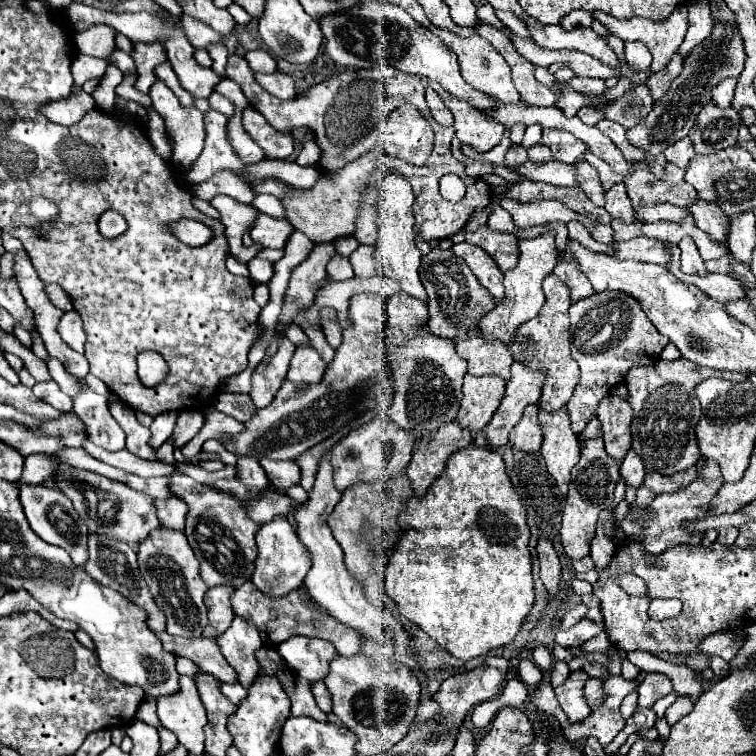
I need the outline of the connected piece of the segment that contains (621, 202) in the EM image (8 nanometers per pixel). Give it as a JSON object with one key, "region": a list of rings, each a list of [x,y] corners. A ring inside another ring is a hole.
{"region":[[[615,183],[611,189],[605,191],[605,209],[613,215],[613,217],[621,217],[623,221],[633,221],[633,207],[631,207],[631,199],[627,199],[627,187],[625,183]]]}

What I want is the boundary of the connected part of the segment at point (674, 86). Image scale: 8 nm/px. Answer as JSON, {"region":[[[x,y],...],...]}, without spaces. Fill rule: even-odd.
{"region":[[[717,21],[713,25],[711,35],[691,51],[691,55],[683,61],[683,71],[679,77],[671,83],[669,91],[655,101],[651,113],[635,127],[627,131],[629,143],[635,147],[641,147],[649,151],[651,155],[661,155],[673,141],[687,137],[689,129],[695,125],[695,117],[699,115],[701,107],[711,99],[711,91],[715,83],[719,83],[725,77],[739,77],[743,71],[745,63],[745,47],[743,47],[743,37],[739,35],[737,25]]]}

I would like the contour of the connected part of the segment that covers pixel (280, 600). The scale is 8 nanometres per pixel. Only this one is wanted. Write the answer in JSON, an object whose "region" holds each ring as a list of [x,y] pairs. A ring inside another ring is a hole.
{"region":[[[247,581],[233,591],[231,603],[233,603],[235,615],[243,615],[245,619],[255,621],[265,645],[279,645],[281,641],[289,639],[291,635],[307,635],[307,637],[319,637],[319,639],[333,643],[335,649],[345,657],[361,651],[363,637],[355,629],[341,625],[337,619],[331,619],[331,615],[317,611],[307,601],[307,587],[305,585],[297,587],[295,591],[287,593],[283,597],[273,597],[273,595],[263,595],[251,581]]]}

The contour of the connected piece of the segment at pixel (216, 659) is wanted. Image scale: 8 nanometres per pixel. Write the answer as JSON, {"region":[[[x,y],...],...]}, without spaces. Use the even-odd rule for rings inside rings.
{"region":[[[167,631],[157,633],[157,637],[165,645],[165,651],[179,653],[179,655],[191,659],[203,671],[215,675],[219,681],[229,681],[229,683],[237,681],[237,673],[233,671],[233,667],[221,655],[215,639],[207,639],[207,637],[183,639],[183,637],[173,637]]]}

